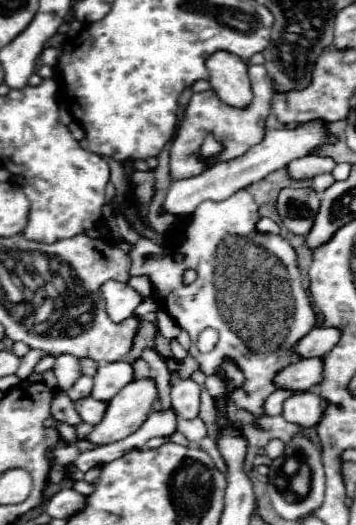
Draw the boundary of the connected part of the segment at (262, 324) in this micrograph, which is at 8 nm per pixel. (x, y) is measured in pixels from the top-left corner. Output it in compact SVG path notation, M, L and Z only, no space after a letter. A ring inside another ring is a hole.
M238 190L226 200L202 202L190 218L182 220L174 228L174 240L168 244L168 248L170 246L172 248L166 256L146 260L148 254L162 254L166 250L166 246L156 244L148 238L138 238L138 242L132 244L132 248L128 250L128 256L132 260L128 274L148 276L156 302L160 304L162 310L166 310L176 320L176 324L180 324L182 330L190 334L192 342L196 342L198 334L204 328L216 328L220 332L220 340L212 352L202 354L196 348L196 344L192 344L190 354L196 358L204 374L214 374L222 358L234 358L246 374L246 386L242 386L242 390L234 394L234 404L244 410L250 410L256 416L264 414L264 400L274 392L274 386L270 386L270 378L274 378L274 374L282 366L288 366L290 362L298 360L298 358L290 358L290 346L294 346L294 342L298 342L302 334L308 334L318 322L312 302L306 290L302 288L302 278L296 264L294 248L282 236L260 232L256 228L258 222L260 222L258 204L246 190ZM176 254L182 254L182 260L176 262L174 260ZM186 268L194 268L198 272L198 280L190 286L182 284L182 272Z

